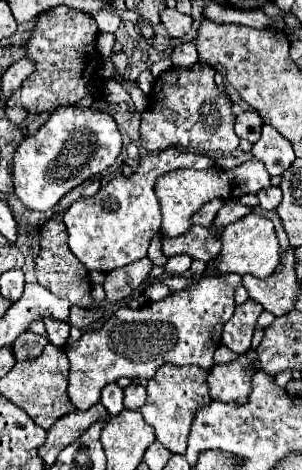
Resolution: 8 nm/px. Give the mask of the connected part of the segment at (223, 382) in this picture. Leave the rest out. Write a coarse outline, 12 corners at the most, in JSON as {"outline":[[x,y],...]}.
{"outline":[[255,350],[229,364],[213,364],[211,398],[245,404],[251,392]]}

